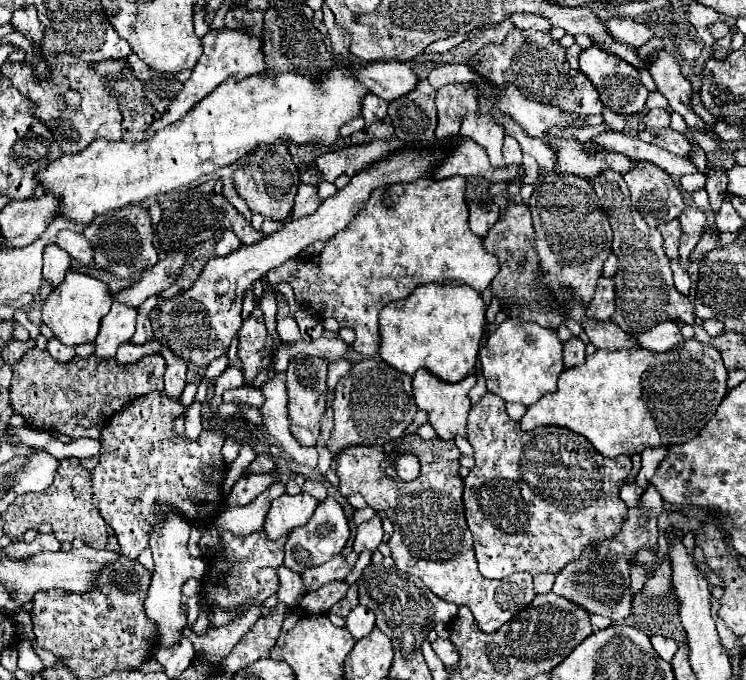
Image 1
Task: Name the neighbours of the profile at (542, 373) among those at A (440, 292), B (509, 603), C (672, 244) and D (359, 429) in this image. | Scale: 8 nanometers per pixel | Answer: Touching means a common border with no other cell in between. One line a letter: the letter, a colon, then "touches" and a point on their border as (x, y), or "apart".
A: touches (480, 347)
B: apart
C: apart
D: apart

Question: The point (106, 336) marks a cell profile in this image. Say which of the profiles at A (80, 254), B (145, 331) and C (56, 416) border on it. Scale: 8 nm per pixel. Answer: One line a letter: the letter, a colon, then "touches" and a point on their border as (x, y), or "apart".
A: apart
B: touches (135, 327)
C: touches (103, 357)

